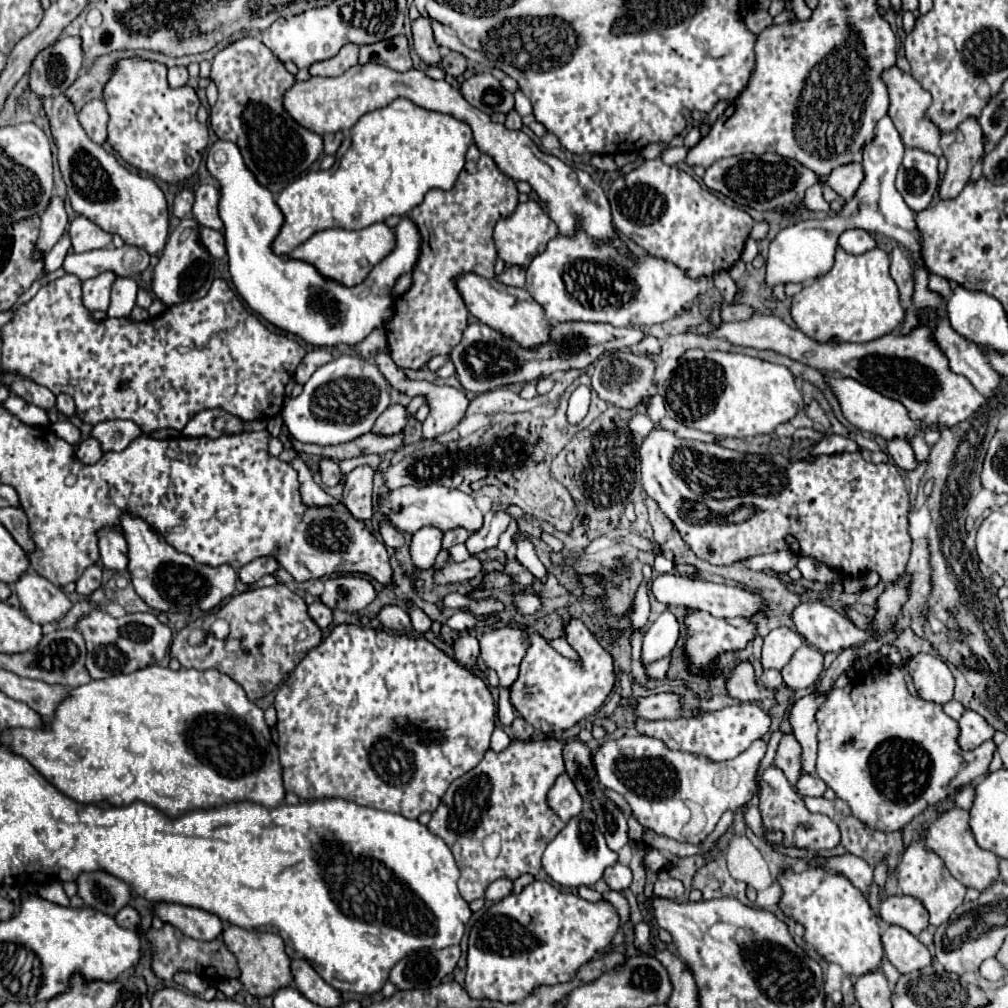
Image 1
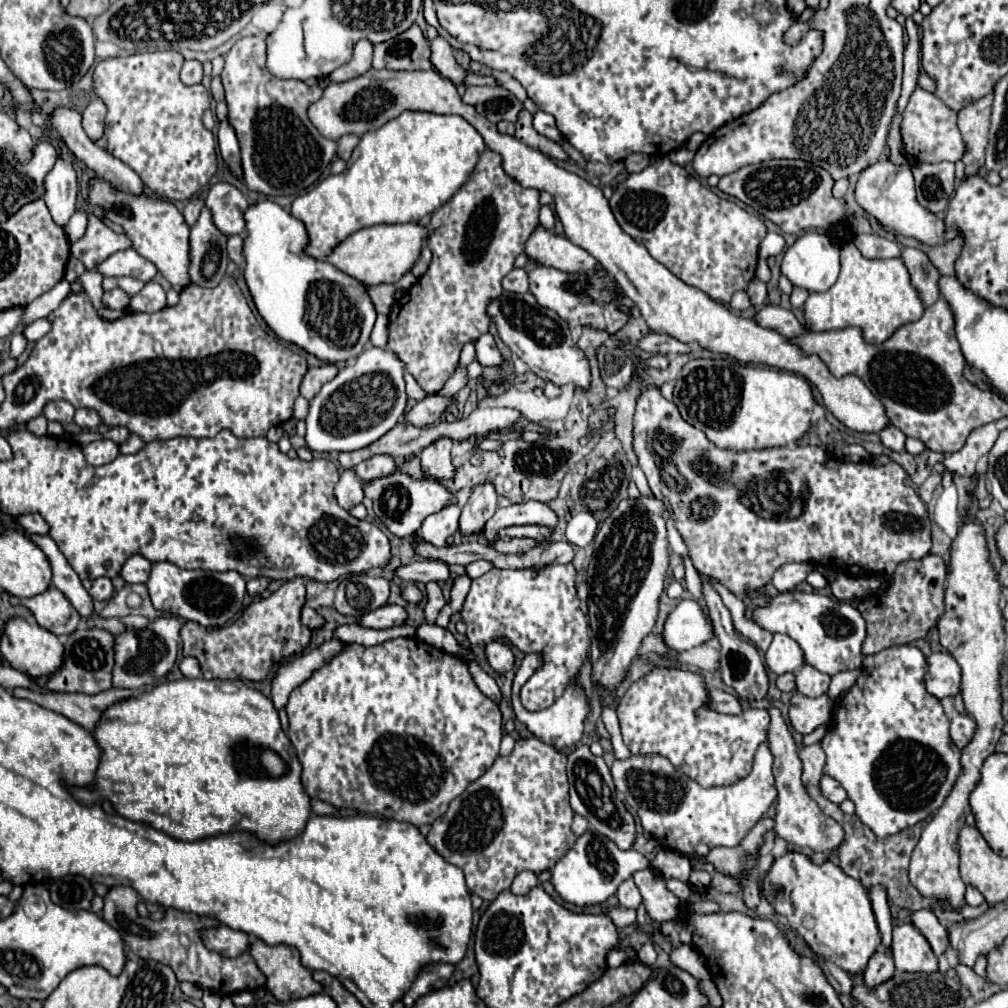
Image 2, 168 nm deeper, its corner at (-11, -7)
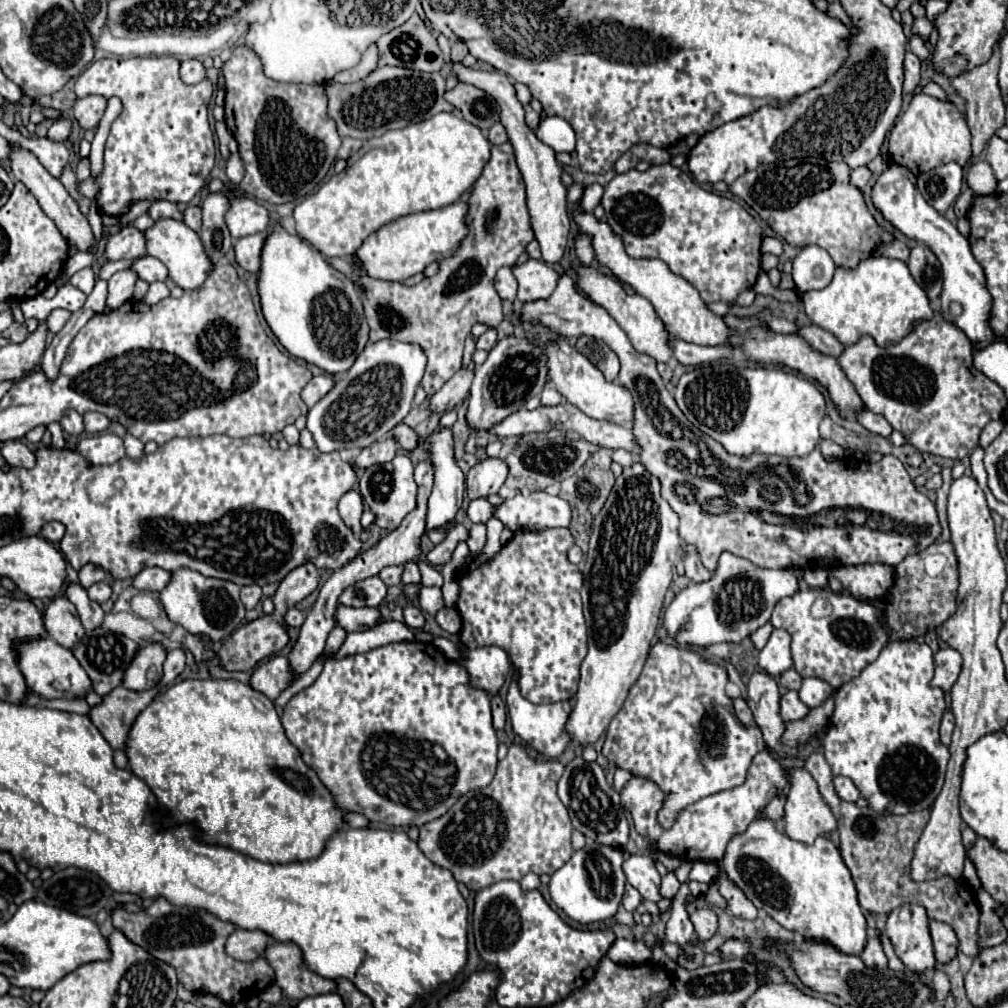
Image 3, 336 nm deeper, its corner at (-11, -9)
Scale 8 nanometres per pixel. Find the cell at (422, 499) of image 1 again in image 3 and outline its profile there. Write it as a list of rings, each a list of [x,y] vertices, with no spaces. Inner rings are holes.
[[[398,454],[392,462],[382,466],[370,466],[364,470],[360,478],[360,494],[364,502],[370,506],[370,510],[376,516],[376,526],[384,530],[396,530],[400,522],[416,508],[416,492],[418,486],[414,482],[414,466],[408,456]]]

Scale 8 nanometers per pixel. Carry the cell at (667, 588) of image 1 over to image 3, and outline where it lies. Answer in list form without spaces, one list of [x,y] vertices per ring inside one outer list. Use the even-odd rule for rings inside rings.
[[[800,580],[799,590],[794,596],[782,598],[772,612],[772,626],[786,630],[792,636],[794,646],[794,668],[800,676],[816,676],[826,680],[832,688],[840,688],[850,678],[858,676],[864,666],[878,658],[888,636],[880,624],[878,610],[846,594],[836,594],[829,588],[810,588]],[[818,598],[826,598],[832,604],[832,614],[824,618],[812,616],[812,604]]]

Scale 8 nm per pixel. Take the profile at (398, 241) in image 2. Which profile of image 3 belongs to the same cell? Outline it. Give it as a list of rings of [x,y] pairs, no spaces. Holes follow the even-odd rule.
[[[454,202],[438,210],[402,216],[398,220],[384,224],[380,230],[372,232],[356,250],[354,258],[370,278],[404,282],[406,278],[422,272],[430,262],[454,254],[458,242],[466,236],[464,216],[466,216],[466,202]]]

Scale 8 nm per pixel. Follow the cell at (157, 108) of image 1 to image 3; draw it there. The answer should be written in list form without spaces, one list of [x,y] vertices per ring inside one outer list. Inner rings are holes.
[[[174,56],[104,58],[92,62],[76,82],[78,98],[100,94],[122,100],[122,112],[110,126],[102,174],[78,184],[80,194],[90,200],[98,188],[102,190],[98,206],[106,214],[122,214],[128,202],[140,198],[190,202],[214,168],[216,148],[208,126],[208,102],[214,86],[208,78],[188,86],[180,80],[178,68],[180,60]]]

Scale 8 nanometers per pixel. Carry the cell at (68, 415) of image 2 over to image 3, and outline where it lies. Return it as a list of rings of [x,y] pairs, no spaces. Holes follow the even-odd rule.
[[[68,410],[62,418],[60,418],[60,426],[64,428],[64,432],[72,434],[72,436],[78,436],[84,432],[84,422],[82,422],[82,416],[76,412],[76,410]]]

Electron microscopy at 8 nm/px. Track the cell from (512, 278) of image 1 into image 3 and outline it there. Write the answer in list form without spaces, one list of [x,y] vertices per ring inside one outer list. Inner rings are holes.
[[[506,266],[506,268],[498,270],[496,280],[494,280],[494,286],[496,286],[498,296],[502,300],[514,302],[516,300],[516,294],[518,294],[518,280],[514,276],[514,266]]]

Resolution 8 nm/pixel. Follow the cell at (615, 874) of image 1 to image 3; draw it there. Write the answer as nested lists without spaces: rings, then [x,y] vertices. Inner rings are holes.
[[[626,884],[626,892],[624,892],[624,900],[622,900],[622,906],[624,906],[628,912],[634,912],[634,910],[638,908],[640,900],[642,900],[640,892],[638,892],[634,886]]]

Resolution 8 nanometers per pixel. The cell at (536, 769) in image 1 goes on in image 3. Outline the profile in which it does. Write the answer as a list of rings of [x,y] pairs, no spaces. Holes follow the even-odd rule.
[[[512,744],[508,756],[498,762],[498,770],[494,780],[482,788],[464,794],[444,816],[428,822],[420,828],[418,848],[430,858],[434,864],[450,870],[456,882],[468,886],[470,892],[478,892],[488,888],[500,880],[520,880],[524,874],[554,874],[562,868],[572,856],[572,824],[566,806],[562,806],[556,784],[562,776],[564,766],[558,760],[542,760],[534,758],[526,752],[524,746]]]

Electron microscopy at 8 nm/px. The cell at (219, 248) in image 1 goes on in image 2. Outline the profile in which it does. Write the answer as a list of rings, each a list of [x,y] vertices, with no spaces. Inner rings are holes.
[[[228,236],[228,256],[230,256],[230,260],[234,260],[238,266],[244,264],[242,248],[244,248],[244,238],[242,238],[242,236]]]

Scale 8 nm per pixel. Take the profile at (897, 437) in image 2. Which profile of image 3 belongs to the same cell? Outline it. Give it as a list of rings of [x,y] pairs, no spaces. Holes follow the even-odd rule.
[[[866,408],[856,414],[856,420],[858,420],[866,430],[870,430],[872,434],[878,434],[878,436],[884,436],[884,438],[890,438],[890,434],[892,434],[890,422],[886,422],[886,418],[882,418],[882,416],[878,416],[878,414],[872,414],[872,412],[866,410]]]

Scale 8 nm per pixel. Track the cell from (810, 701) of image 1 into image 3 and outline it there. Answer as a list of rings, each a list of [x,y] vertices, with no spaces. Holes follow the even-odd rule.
[[[788,690],[780,698],[780,714],[784,722],[794,722],[794,720],[804,720],[808,716],[810,708],[798,698],[796,690]]]

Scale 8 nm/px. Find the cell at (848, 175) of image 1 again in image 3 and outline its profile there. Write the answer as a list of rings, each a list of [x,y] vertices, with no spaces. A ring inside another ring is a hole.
[[[894,162],[876,178],[876,184],[872,186],[872,202],[896,230],[900,230],[904,236],[916,242],[926,244],[936,254],[936,258],[944,266],[944,290],[940,296],[944,318],[954,322],[972,340],[972,344],[988,346],[996,338],[996,334],[988,326],[992,300],[984,286],[984,272],[970,252],[968,238],[964,238],[952,222],[948,222],[924,200],[924,196],[916,186],[916,176],[904,166],[898,166]],[[950,300],[956,300],[962,306],[962,314],[952,316],[946,310],[950,308]]]

